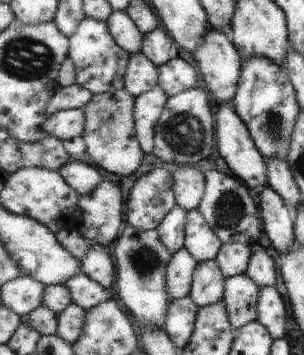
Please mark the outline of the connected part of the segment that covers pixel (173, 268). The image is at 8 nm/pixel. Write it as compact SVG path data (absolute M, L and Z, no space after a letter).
M180 249L172 255L166 269L166 290L170 302L189 296L197 266L196 259L186 249Z

